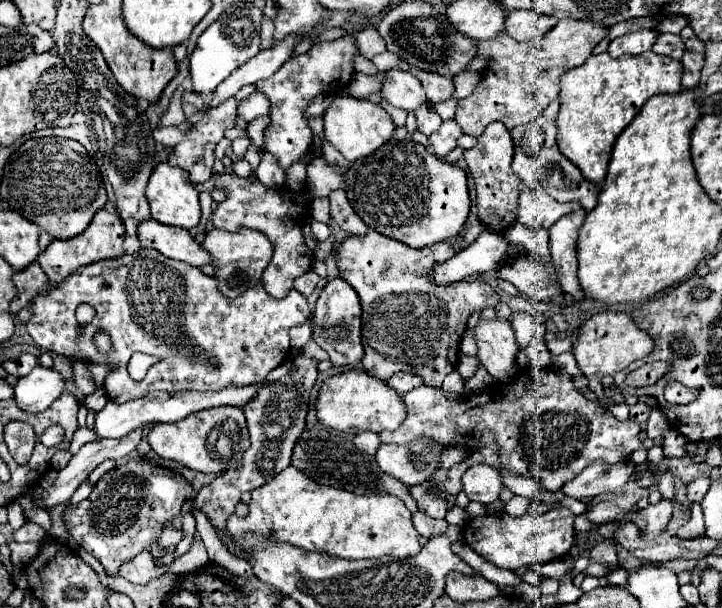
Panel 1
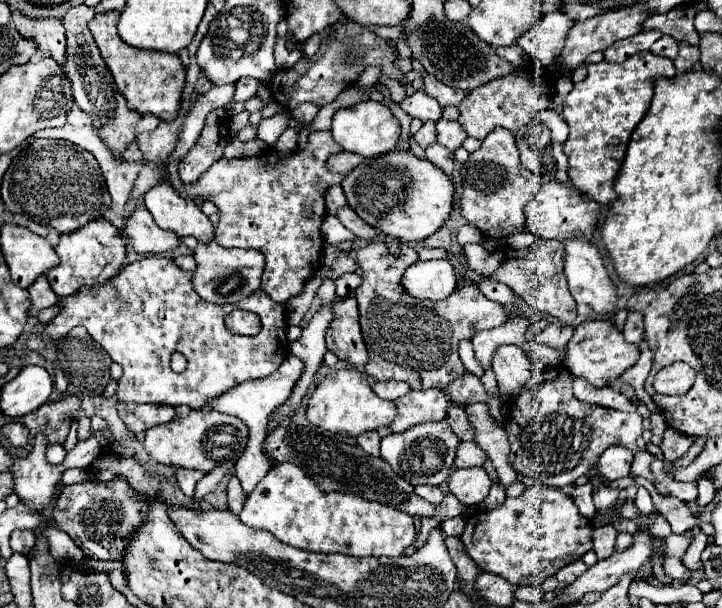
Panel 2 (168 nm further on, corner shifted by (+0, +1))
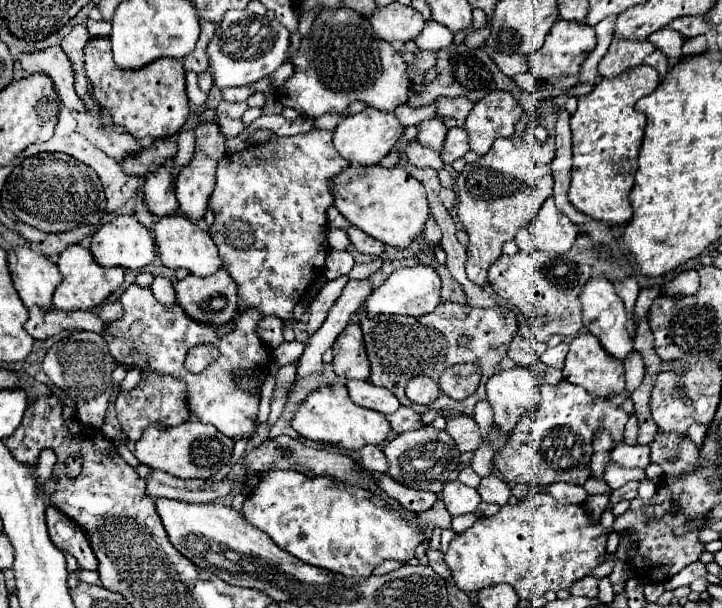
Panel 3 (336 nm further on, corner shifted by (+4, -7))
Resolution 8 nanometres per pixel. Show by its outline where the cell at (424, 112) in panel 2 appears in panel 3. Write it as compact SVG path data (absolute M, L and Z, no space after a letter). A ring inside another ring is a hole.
M432 118L432 120L424 120L422 124L418 124L418 136L416 140L436 152L442 152L444 140L446 140L446 132L448 128L442 124L440 118Z

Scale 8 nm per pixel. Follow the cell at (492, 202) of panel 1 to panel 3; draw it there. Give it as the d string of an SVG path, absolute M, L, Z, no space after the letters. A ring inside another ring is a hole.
M512 136L498 138L490 152L484 154L478 162L466 164L456 180L456 190L460 190L460 202L456 206L458 222L470 234L470 246L466 248L466 274L476 286L486 284L486 272L490 264L494 264L502 256L502 246L508 240L516 238L520 228L532 224L538 216L542 204L554 194L554 178L552 178L551 162L555 151L548 144L542 144L544 158L538 164L532 160L528 148L528 136L522 136L516 144Z

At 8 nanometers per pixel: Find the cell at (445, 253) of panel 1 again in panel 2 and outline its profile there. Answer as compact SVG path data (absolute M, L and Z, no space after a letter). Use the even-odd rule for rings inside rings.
M440 228L436 234L428 236L428 240L424 240L424 244L428 248L450 248L450 232L448 228Z

